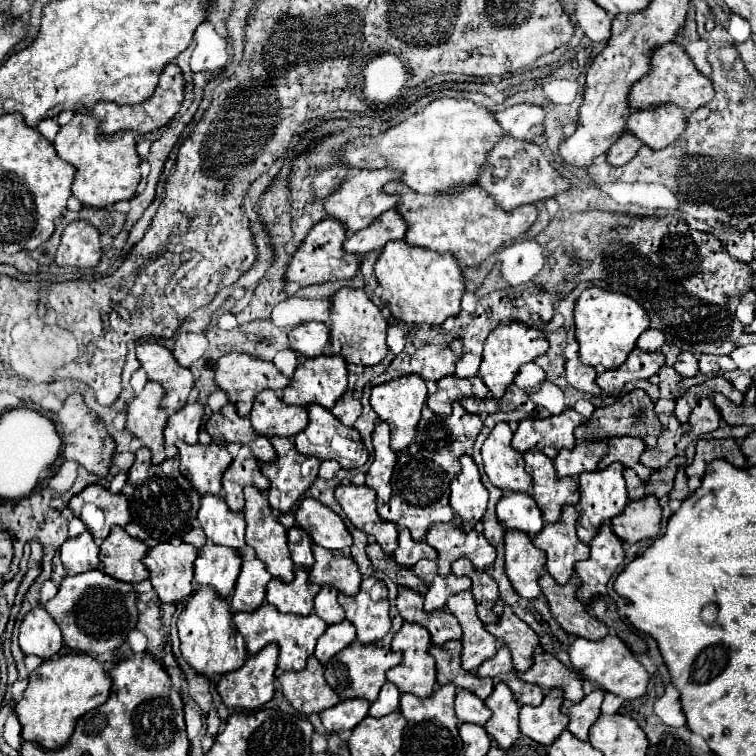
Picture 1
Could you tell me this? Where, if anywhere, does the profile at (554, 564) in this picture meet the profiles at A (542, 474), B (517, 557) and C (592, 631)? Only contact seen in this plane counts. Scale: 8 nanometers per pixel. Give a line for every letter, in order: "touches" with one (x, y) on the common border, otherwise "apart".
A: touches (562, 514)
B: touches (542, 551)
C: touches (556, 580)

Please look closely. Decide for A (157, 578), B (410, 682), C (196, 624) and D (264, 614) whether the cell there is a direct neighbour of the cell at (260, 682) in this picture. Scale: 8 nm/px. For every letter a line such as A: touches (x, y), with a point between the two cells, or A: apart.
A: apart
B: apart
C: touches (236, 669)
D: touches (264, 647)

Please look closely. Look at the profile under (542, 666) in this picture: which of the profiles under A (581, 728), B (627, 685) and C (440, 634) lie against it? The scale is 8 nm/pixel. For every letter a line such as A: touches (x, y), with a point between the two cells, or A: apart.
A: touches (579, 701)
B: touches (577, 672)
C: apart

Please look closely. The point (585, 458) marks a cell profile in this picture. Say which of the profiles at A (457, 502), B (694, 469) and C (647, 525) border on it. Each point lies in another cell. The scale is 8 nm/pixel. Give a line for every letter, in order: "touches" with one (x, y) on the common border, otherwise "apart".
A: apart
B: apart
C: apart

